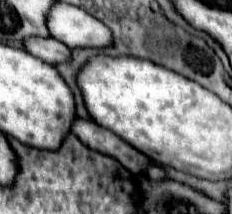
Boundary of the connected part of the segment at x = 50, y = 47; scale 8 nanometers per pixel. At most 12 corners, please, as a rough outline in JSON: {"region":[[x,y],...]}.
{"region":[[55,38],[25,40],[27,52],[53,66],[71,58]]}

